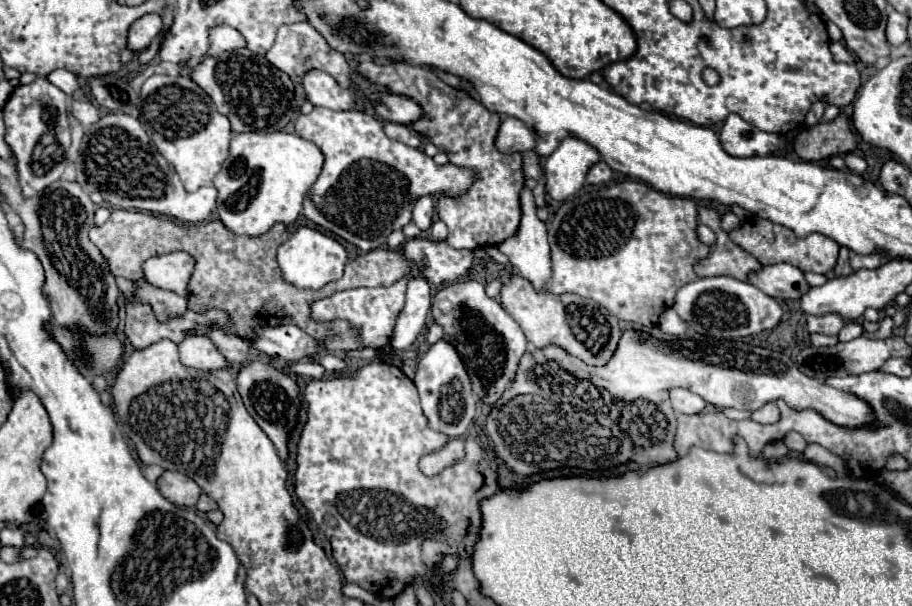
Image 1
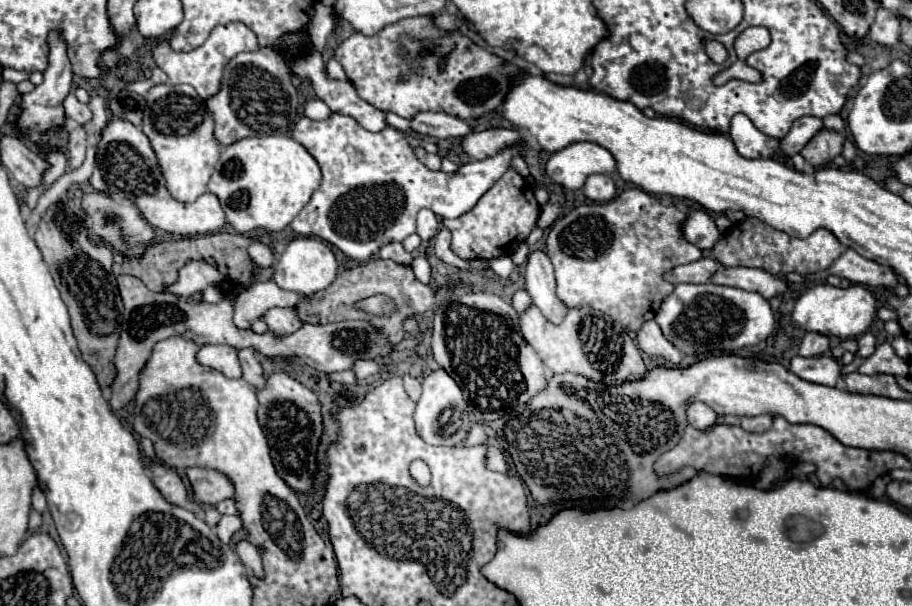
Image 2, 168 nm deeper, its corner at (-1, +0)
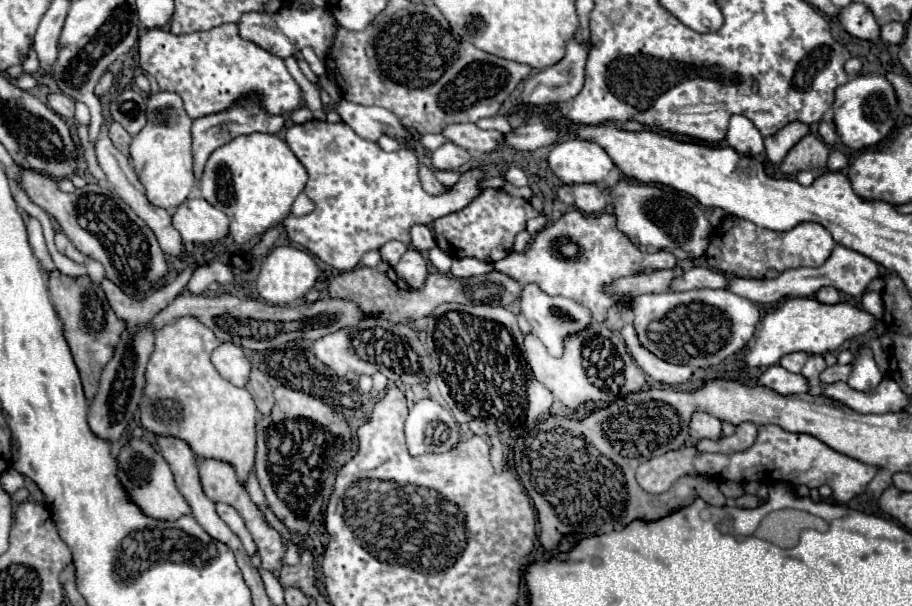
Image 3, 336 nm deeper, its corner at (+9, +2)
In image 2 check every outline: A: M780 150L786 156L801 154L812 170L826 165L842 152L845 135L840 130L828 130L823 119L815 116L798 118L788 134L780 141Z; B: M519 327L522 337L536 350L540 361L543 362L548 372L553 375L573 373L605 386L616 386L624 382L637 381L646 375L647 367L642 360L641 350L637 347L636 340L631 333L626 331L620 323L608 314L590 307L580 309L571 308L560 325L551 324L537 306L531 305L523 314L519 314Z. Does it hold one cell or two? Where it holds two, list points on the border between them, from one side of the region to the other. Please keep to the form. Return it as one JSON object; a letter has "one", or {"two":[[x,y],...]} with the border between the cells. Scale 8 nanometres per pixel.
{"A":{"two":[[823,126],[810,139],[799,152]]},"B":"one"}

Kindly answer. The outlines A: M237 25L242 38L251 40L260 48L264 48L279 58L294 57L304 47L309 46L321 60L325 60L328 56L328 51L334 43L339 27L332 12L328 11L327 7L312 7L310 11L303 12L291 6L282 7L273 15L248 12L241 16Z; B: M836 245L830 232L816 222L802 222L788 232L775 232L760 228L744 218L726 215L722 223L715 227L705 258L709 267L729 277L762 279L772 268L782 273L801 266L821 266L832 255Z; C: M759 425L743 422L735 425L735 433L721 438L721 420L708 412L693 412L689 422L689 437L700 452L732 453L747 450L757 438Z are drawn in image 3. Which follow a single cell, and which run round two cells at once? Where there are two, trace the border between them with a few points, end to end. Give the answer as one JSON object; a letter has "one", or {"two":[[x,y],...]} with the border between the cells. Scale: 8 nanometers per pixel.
{"A":"one","B":"one","C":{"two":[[721,438],[702,438],[694,442]]}}

